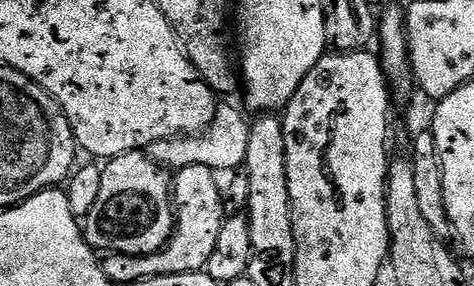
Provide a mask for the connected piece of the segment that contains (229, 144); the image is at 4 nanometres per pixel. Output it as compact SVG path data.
M219 104L217 114L204 132L179 135L168 140L157 140L149 145L146 154L158 165L174 171L190 166L208 166L215 173L240 169L246 162L248 151L249 120L232 105Z

